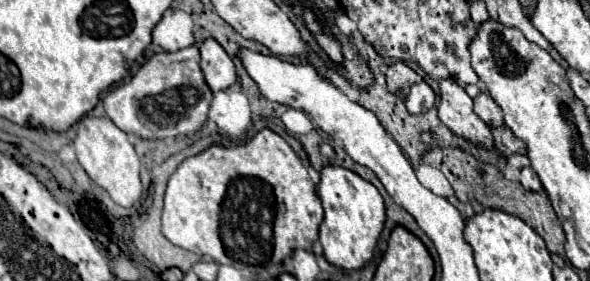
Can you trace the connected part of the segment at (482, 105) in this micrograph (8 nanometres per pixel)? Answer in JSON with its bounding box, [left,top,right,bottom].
[474,92,504,126]

